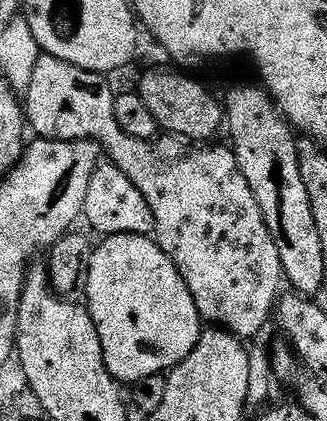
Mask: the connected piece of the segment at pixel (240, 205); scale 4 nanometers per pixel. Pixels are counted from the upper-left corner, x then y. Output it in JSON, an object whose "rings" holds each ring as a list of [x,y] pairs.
{"rings":[[[42,54],[35,65],[35,73],[31,73],[29,90],[23,95],[23,114],[32,134],[42,139],[92,141],[98,144],[108,162],[123,169],[135,189],[143,193],[147,205],[151,205],[157,244],[163,253],[167,253],[175,269],[179,269],[187,289],[191,289],[191,297],[202,320],[249,341],[264,329],[265,322],[269,323],[274,314],[283,291],[283,272],[279,249],[275,249],[275,241],[271,241],[259,201],[255,201],[255,193],[251,193],[251,185],[247,185],[247,177],[243,177],[237,158],[228,146],[212,151],[209,145],[190,146],[176,137],[158,137],[152,142],[131,137],[115,117],[117,100],[115,90],[108,81],[104,74],[88,72],[67,61]]]}

